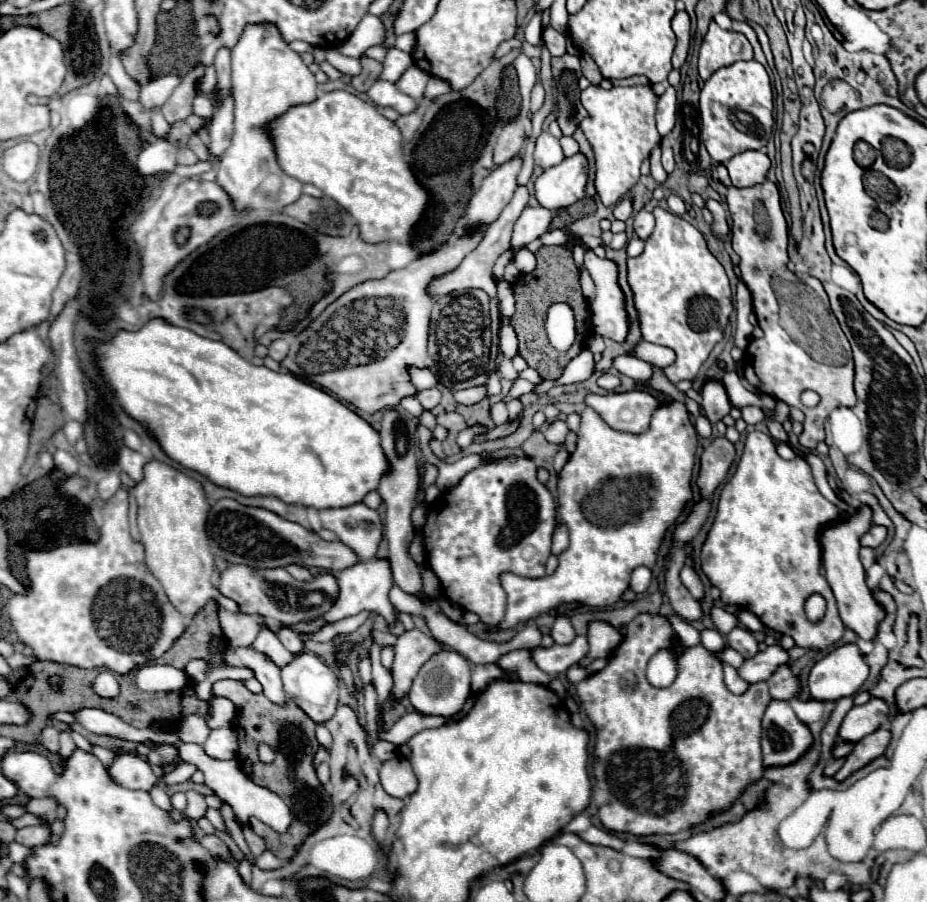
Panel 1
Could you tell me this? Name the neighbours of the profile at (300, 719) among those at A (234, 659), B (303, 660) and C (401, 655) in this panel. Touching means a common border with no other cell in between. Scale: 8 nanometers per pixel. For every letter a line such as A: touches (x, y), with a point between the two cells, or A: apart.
A: touches (279, 704)
B: touches (303, 711)
C: apart

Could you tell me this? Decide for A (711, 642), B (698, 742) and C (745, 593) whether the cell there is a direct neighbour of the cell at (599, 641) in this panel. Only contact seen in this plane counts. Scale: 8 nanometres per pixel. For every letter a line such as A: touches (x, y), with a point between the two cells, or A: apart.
A: apart
B: touches (617, 646)
C: apart

